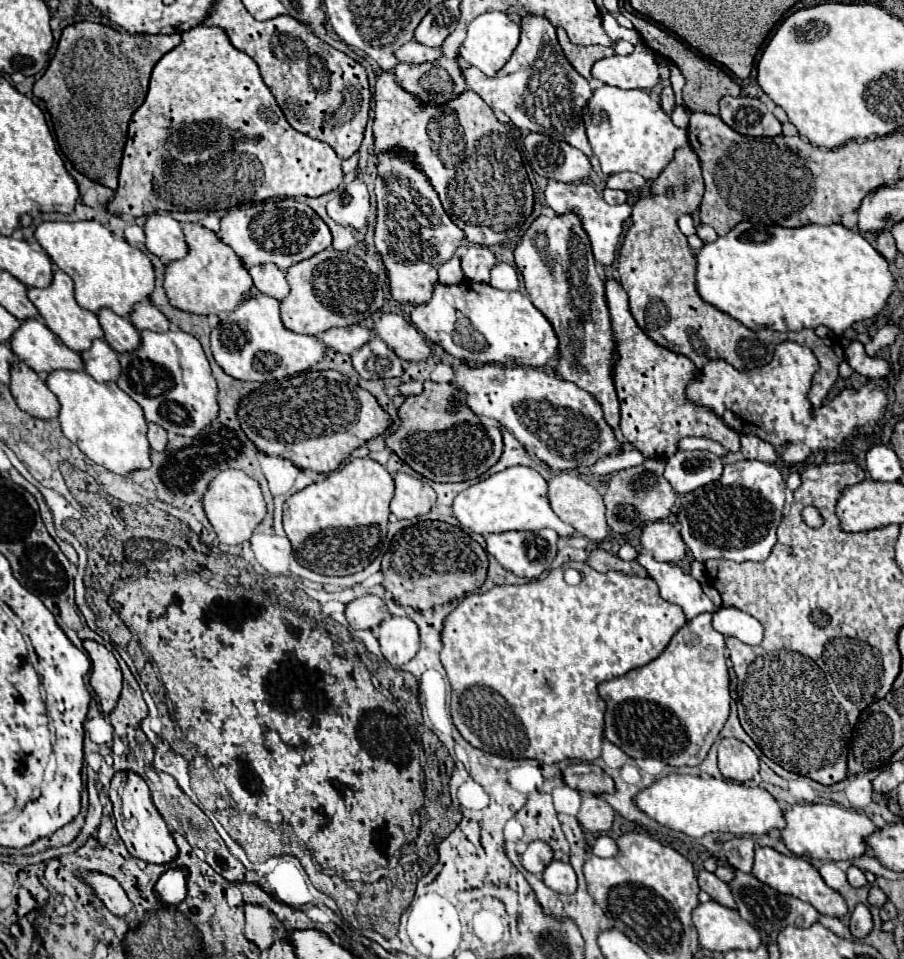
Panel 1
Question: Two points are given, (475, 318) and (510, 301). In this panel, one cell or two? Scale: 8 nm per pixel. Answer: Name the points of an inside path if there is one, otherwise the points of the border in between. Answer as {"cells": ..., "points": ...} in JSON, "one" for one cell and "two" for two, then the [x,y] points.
{"cells":"one","points":[[493,315]]}

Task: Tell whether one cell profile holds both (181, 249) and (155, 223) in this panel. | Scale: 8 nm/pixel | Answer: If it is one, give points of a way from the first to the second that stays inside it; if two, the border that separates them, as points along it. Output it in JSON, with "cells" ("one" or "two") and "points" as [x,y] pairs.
{"cells":"one","points":[[166,237]]}

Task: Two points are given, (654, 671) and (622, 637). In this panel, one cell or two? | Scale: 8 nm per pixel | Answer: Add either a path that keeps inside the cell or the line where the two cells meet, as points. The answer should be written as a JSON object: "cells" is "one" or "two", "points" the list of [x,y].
{"cells":"two","points":[[608,680],[624,676],[627,672],[645,666],[645,664],[649,664],[649,662],[658,658],[675,635]]}

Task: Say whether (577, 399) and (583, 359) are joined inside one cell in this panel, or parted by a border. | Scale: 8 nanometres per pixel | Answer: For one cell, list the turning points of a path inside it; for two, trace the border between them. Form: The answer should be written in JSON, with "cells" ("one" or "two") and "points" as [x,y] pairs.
{"cells":"two","points":[[552,371],[560,379],[572,382],[575,386],[579,386],[579,388],[589,392],[599,402],[600,407],[603,409],[604,419],[608,425]]}

